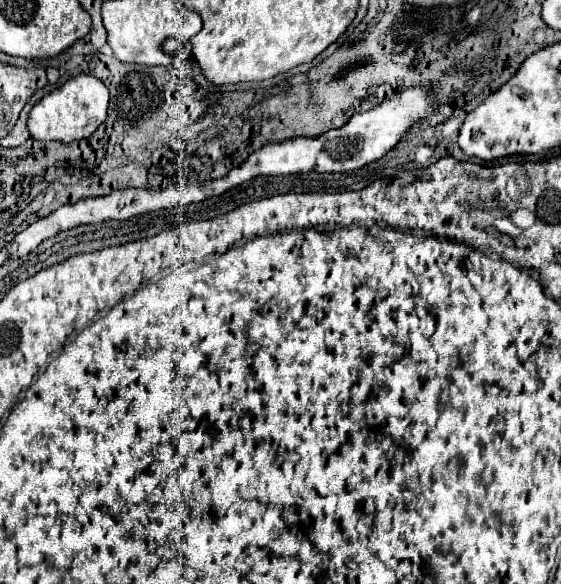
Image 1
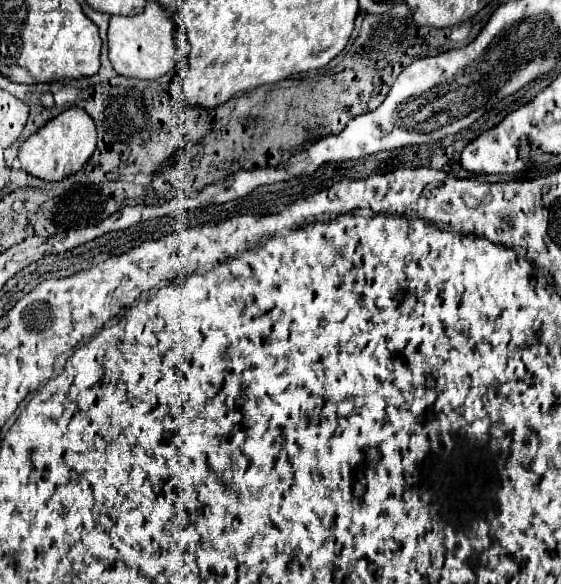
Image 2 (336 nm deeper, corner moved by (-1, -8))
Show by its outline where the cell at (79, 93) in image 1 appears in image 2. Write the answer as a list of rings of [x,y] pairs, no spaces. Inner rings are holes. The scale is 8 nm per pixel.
[[[68,108],[50,122],[46,122],[42,128],[34,132],[18,150],[18,160],[22,170],[28,174],[34,174],[42,180],[62,180],[74,172],[78,172],[86,160],[92,156],[96,148],[96,128],[82,108]]]

